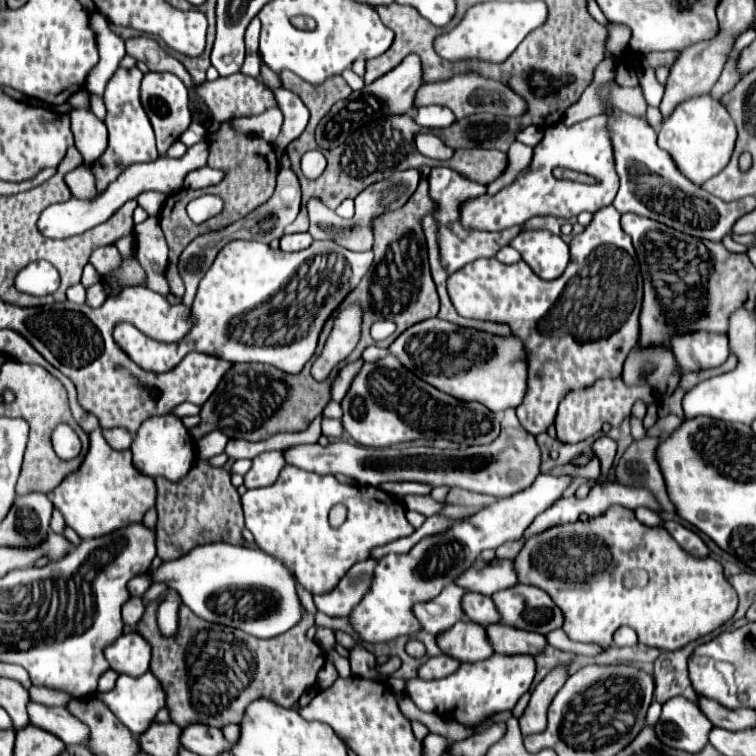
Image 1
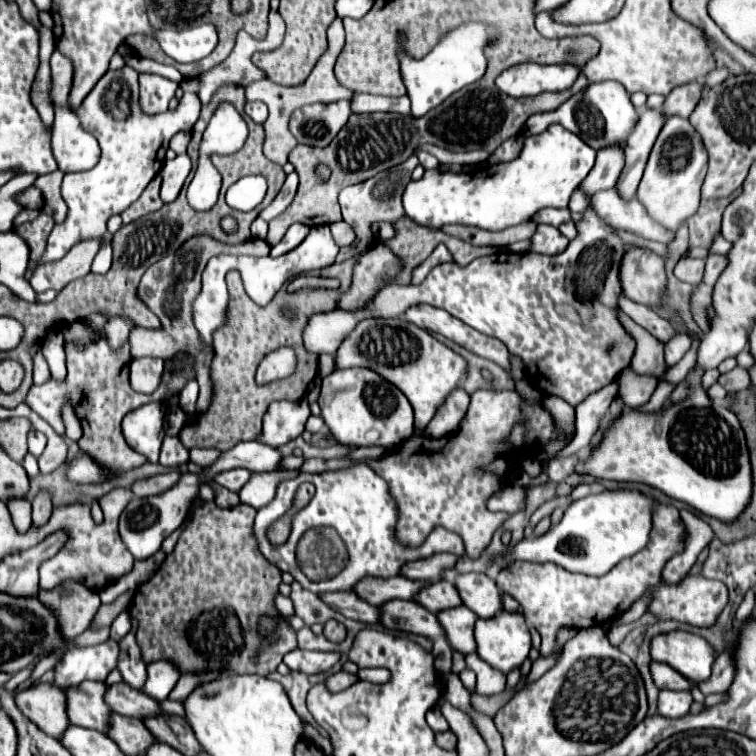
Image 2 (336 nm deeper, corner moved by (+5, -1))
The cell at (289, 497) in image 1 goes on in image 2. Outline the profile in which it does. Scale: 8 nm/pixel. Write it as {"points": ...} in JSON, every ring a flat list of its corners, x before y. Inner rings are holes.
{"points":[[356,463,348,469,336,469,336,471,324,471,324,473,300,473,298,477,290,479,290,481,282,481,278,485,278,493,274,497,272,503,268,503,266,507,258,509,256,521,254,521,254,535,260,543,260,551,262,555,272,561,274,565,278,565,280,571,288,571,304,589,312,591,312,593,326,593,326,591,350,591,352,585,356,581,360,581,360,577,366,575,376,575,376,577,396,577,402,575,402,565,408,561,418,561,442,551,450,551,454,555,464,555,464,543,462,539,452,533,446,531,442,527,436,527,428,539,420,545,420,547,404,547,394,539,394,525,396,523,396,507,394,501,388,493,388,485,384,485,384,479,378,477,368,465,364,463],[310,481,316,485,316,493,310,499,310,503,306,507,302,507,300,511,296,511,292,515,292,531,286,543,282,545,272,545,266,537,270,525,278,519,282,519,294,503,294,493,298,489,300,483],[316,527,332,527,338,531,338,535,342,537,346,549,348,549,348,563,346,567,332,579,326,581,310,581,298,567,296,557,294,557,294,543,300,541,300,537,308,531,308,529,316,529]]}

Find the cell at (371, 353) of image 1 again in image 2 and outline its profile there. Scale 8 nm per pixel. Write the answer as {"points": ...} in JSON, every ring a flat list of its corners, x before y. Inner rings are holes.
{"points":[[320,355,318,359,318,377,326,377,334,371,334,355]]}

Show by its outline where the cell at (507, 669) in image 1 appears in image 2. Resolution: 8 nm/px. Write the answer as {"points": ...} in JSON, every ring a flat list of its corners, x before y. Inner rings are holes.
{"points":[[500,609,500,613,496,613,496,617,492,619,478,619,474,627,474,639,478,655,494,669,504,673,510,673,514,667,520,667,530,651,530,631,520,611,510,613,506,609]]}

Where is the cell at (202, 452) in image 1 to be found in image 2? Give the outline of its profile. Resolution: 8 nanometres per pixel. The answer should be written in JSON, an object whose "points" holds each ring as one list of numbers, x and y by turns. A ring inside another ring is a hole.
{"points":[[166,435,162,441,162,449,160,449,160,465,180,467,180,465,188,463,188,459,190,459,188,449,180,443,180,439]]}

